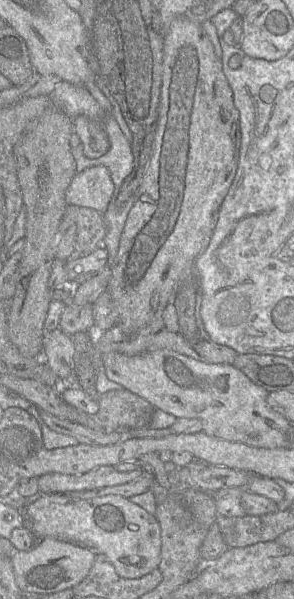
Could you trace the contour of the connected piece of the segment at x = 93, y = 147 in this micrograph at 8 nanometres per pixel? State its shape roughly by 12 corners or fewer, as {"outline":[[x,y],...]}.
{"outline":[[78,116],[73,133],[83,153],[99,158],[109,150],[101,122]]}

